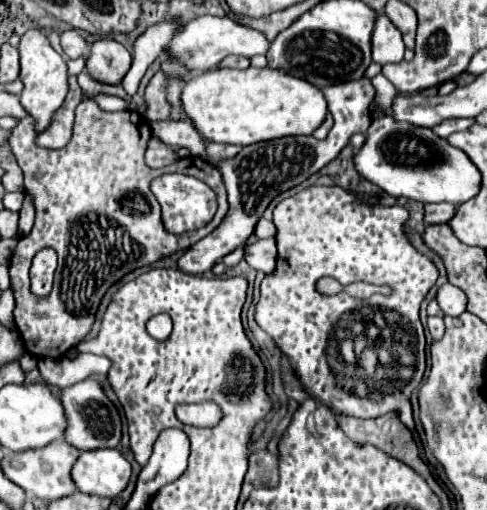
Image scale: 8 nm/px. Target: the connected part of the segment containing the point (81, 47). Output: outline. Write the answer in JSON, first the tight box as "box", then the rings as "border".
{"box":[60,30,88,58],"border":[[[66,30],[60,34],[60,46],[64,50],[66,58],[78,58],[82,54],[86,54],[88,46],[86,40],[80,36],[78,30]]]}

